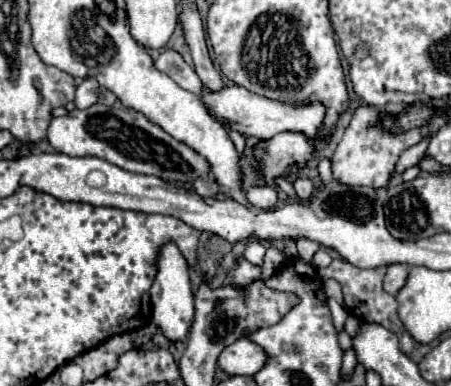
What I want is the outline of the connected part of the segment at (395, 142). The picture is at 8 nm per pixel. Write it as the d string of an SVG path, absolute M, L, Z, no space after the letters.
M361 106L353 114L353 120L345 130L343 140L339 142L331 158L335 180L343 184L365 184L371 188L389 188L389 180L393 176L399 176L395 170L399 156L407 148L423 140L423 134L417 128L413 132L405 132L405 136L385 136L385 132L377 132L377 128L373 128L373 116L377 116L377 112L379 110L375 110L373 106Z

